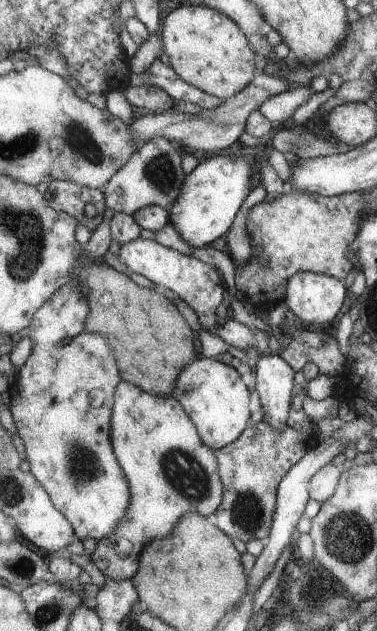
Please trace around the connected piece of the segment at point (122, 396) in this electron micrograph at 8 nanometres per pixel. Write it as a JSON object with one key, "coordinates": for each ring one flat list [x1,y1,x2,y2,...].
{"coordinates":[[123,381,114,392,111,417,111,444,118,465,130,487,130,507,118,529,98,541,91,555,93,564,102,571,106,580,132,579,139,571,143,550,155,539,166,539,173,533,172,527,188,511,210,517,223,503,223,481,219,475,219,463,215,449,210,448,199,435,191,416,184,411,179,400,171,395,152,395,136,384]]}

